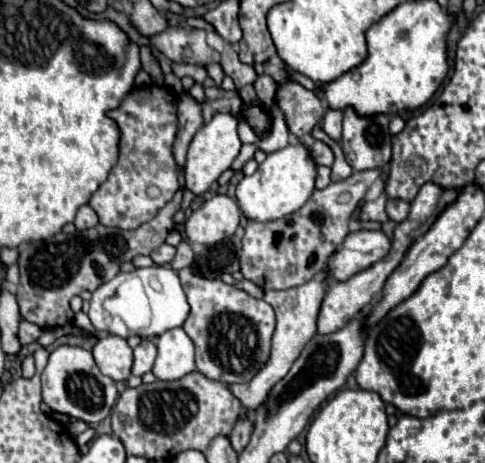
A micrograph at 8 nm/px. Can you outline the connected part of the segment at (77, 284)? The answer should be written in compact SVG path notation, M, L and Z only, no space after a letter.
M183 187L177 189L173 199L153 217L153 221L133 229L111 229L97 225L87 231L75 231L71 235L57 233L45 241L33 241L19 245L19 271L21 281L17 285L17 303L21 317L39 325L41 329L63 327L73 321L69 301L81 291L95 291L103 283L121 273L121 263L133 261L137 255L149 255L153 249L165 243L169 231L173 231L173 215L181 209Z

